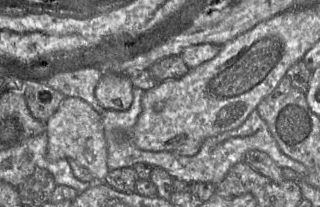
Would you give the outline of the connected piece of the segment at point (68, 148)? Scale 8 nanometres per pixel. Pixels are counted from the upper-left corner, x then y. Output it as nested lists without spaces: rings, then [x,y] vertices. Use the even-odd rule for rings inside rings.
[[[65,97],[57,111],[45,122],[48,136],[47,159],[73,159],[85,167],[95,178],[104,182],[109,172],[107,142],[101,115],[93,107],[78,97]]]

